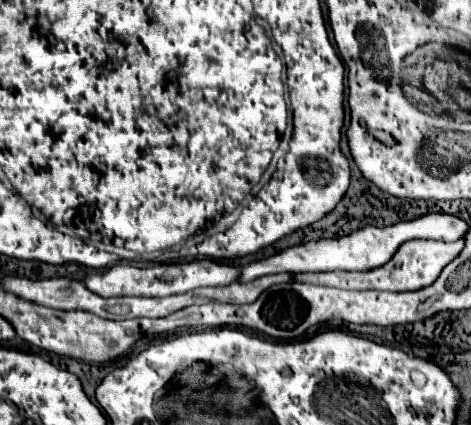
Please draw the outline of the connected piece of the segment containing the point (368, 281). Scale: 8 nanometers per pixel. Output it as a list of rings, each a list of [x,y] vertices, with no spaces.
[[[411,240],[401,244],[397,250],[397,256],[389,260],[389,264],[369,270],[369,272],[319,272],[319,274],[307,274],[307,282],[321,284],[321,286],[333,286],[343,290],[421,290],[437,280],[441,274],[441,268],[449,264],[449,244],[447,242],[435,242],[435,240]]]

